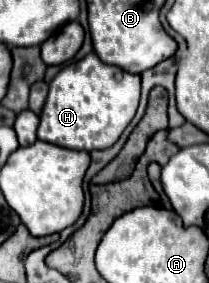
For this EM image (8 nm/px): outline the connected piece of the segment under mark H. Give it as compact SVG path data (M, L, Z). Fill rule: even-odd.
M95 52L65 66L49 84L49 96L41 112L39 140L71 150L111 148L133 120L141 94L139 74L129 74L117 66L103 64Z

